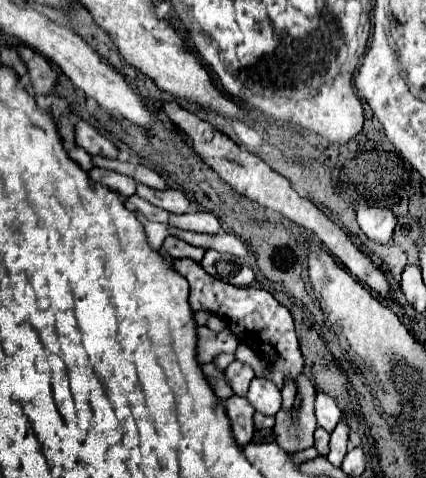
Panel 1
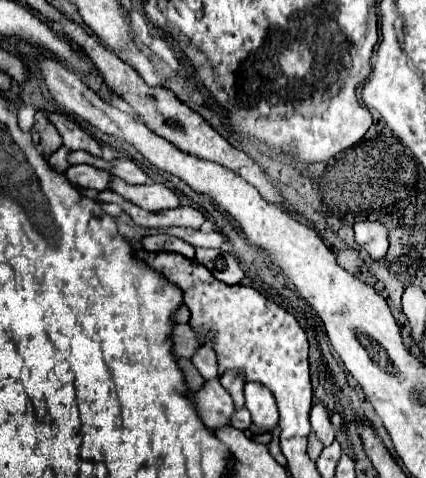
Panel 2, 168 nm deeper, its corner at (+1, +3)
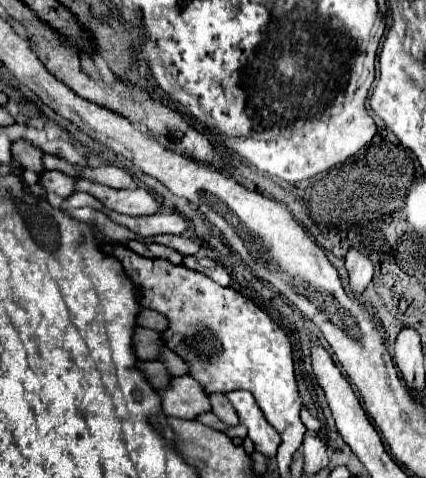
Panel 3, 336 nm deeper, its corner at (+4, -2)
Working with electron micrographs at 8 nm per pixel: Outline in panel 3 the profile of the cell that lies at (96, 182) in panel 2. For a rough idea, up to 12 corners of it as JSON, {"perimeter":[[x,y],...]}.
{"perimeter":[[42,171],[38,185],[60,197],[74,191],[74,179],[60,171]]}

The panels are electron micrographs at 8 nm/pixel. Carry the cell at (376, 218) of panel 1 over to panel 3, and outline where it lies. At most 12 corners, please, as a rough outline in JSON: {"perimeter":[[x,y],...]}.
{"perimeter":[[356,249],[346,255],[350,289],[360,297],[372,281],[374,265]]}

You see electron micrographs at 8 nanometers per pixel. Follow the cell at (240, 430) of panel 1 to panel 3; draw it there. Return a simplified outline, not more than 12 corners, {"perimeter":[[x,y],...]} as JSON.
{"perimeter":[[190,375],[158,389],[162,413],[196,419],[210,411],[208,395]]}

